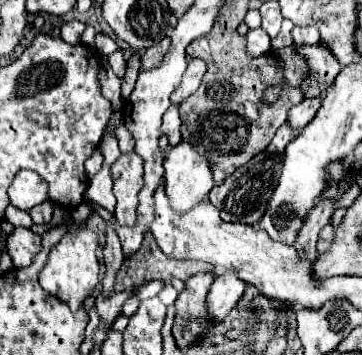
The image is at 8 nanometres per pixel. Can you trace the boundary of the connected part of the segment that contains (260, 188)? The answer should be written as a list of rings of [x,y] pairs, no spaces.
[[[279,128],[275,138],[269,144],[269,150],[263,154],[257,154],[255,158],[251,158],[251,162],[247,162],[245,166],[237,168],[223,184],[215,186],[209,192],[209,200],[213,202],[213,206],[221,212],[223,220],[229,222],[243,222],[243,224],[255,224],[261,220],[263,212],[267,210],[267,200],[271,198],[271,190],[275,188],[275,182],[279,178],[279,170],[281,170],[281,162],[283,162],[283,150],[289,144],[289,140],[295,134],[291,134],[285,128]]]

